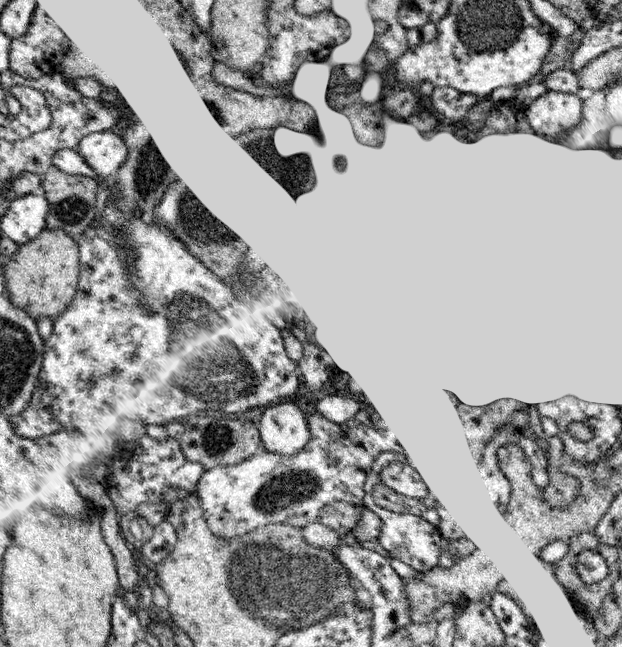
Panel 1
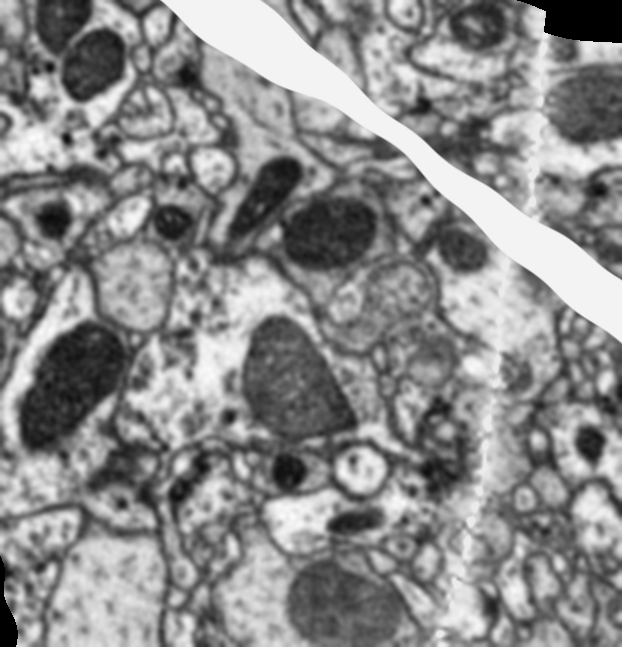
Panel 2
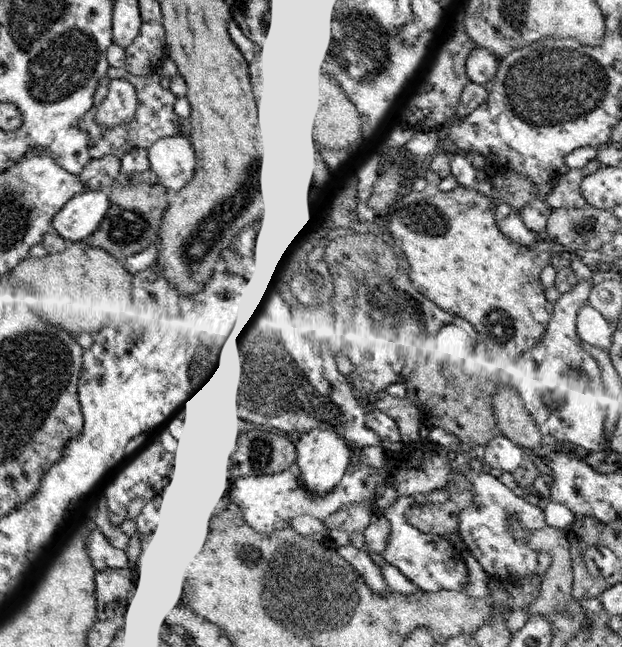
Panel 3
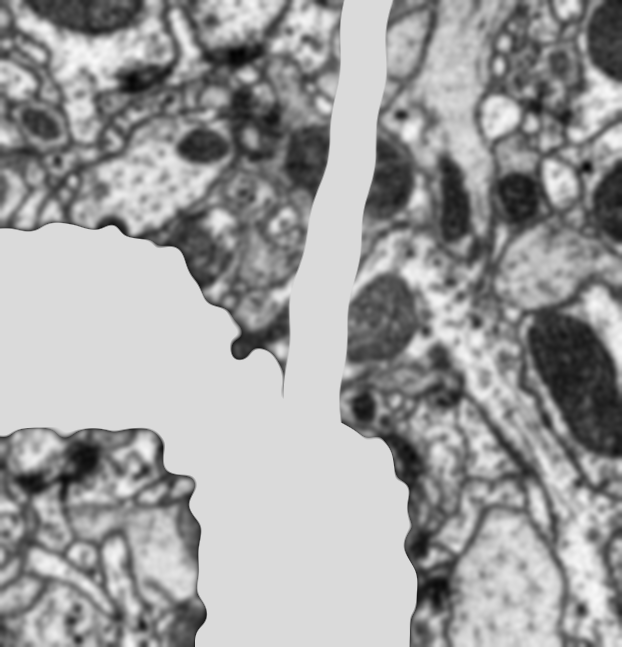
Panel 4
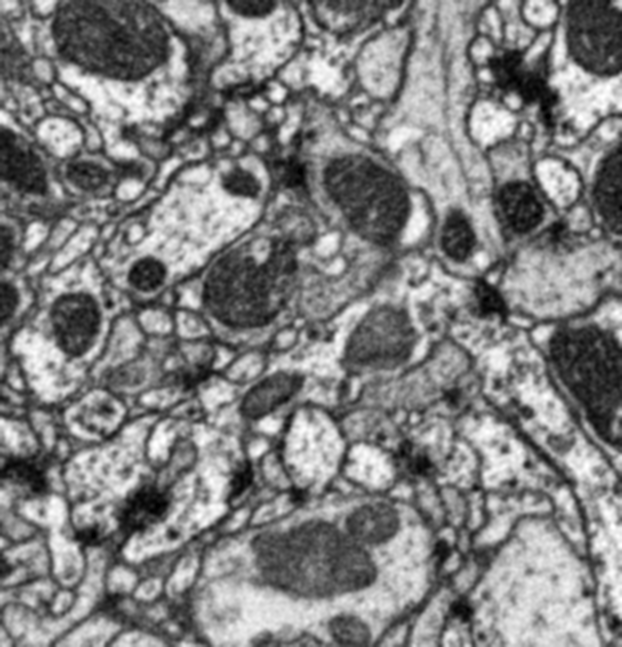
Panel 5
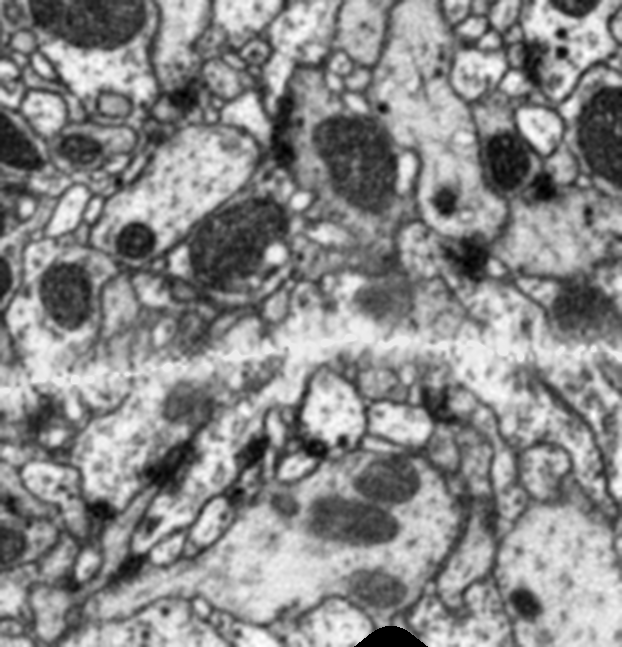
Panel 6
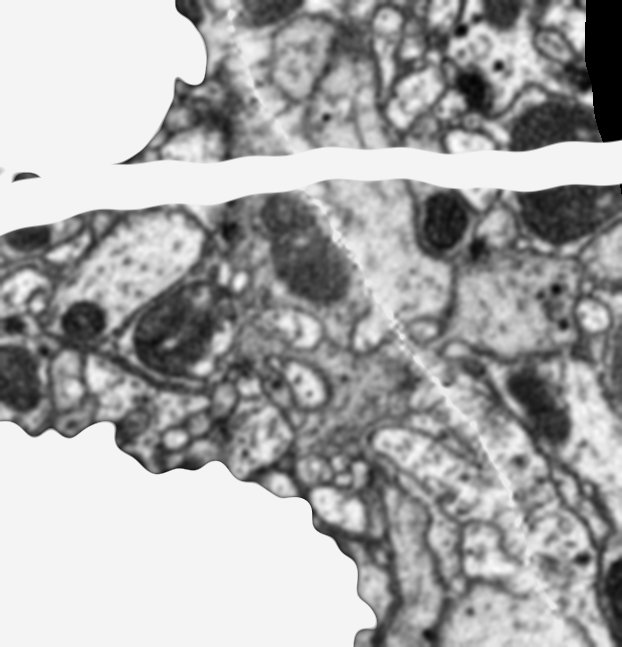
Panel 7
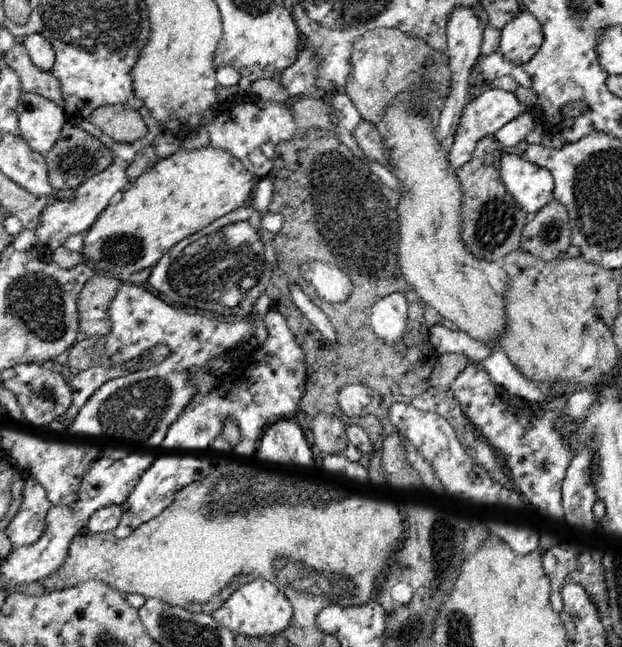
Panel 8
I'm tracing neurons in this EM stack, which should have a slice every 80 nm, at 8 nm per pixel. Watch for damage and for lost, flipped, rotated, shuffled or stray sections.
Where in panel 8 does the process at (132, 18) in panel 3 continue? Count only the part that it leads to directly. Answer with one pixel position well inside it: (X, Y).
(519, 41)

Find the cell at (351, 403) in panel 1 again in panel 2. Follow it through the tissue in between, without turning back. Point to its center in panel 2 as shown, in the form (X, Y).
(236, 355)

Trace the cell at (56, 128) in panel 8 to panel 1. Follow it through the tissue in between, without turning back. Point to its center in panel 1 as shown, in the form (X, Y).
(553, 113)

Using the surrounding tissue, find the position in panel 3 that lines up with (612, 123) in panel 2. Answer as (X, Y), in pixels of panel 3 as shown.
(568, 104)

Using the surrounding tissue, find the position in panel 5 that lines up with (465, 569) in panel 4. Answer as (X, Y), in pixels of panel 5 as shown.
(490, 576)

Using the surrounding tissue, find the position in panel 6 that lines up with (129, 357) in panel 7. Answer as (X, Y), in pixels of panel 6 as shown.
(183, 272)

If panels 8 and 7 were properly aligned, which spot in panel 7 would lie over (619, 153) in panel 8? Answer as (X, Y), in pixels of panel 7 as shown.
(554, 109)

